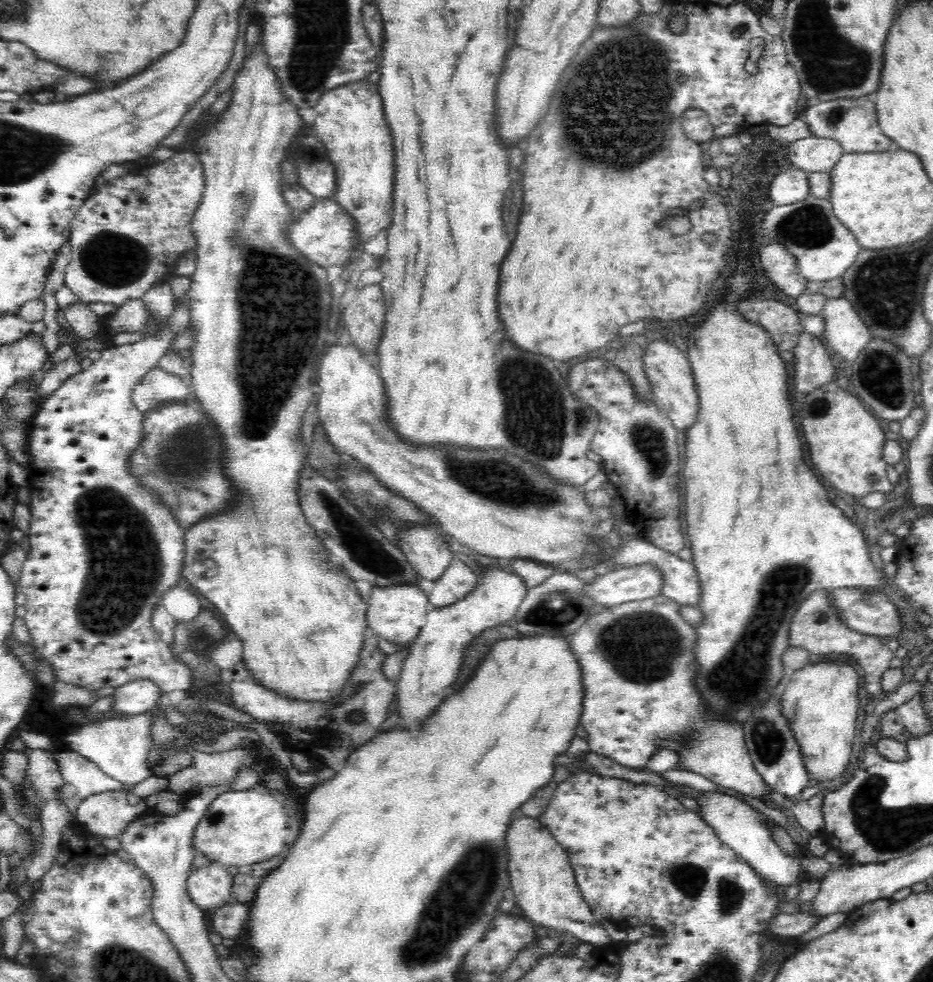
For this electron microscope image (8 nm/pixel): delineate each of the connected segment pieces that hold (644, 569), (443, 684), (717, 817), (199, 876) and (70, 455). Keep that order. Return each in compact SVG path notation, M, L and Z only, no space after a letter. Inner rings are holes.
M652 563L618 568L610 571L604 576L597 576L594 581L584 586L582 593L586 593L592 601L598 604L602 604L606 607L615 607L617 604L624 604L636 600L644 600L652 598L652 596L658 596L661 592L661 588L664 586L664 577L662 577L662 571Z
M494 568L478 573L477 585L462 600L442 608L431 607L425 626L420 629L403 661L403 670L396 680L398 692L394 708L398 708L408 730L414 730L440 706L444 698L436 696L442 696L444 690L455 683L468 644L490 628L507 624L526 596L526 583L519 574Z
M718 791L700 793L697 803L700 807L699 817L704 819L704 822L712 828L724 845L732 849L762 879L783 889L805 877L801 866L802 855L788 855L776 845L771 830L766 826L767 817L762 812L748 805L740 797Z
M224 865L192 869L187 878L187 890L192 903L204 912L212 912L231 902L233 876Z
M186 292L182 298L178 298L174 312L167 320L167 327L163 331L136 343L114 345L113 348L102 351L102 356L93 362L88 369L74 374L72 378L66 380L60 388L56 389L56 392L46 397L46 400L40 404L40 411L36 414L36 417L32 418L33 422L29 426L28 455L30 455L30 463L27 465L27 469L30 474L28 488L31 498L27 505L31 512L31 523L26 534L30 542L30 551L27 553L24 564L22 564L18 589L21 589L27 595L27 601L24 604L27 611L23 619L30 632L32 642L36 649L40 651L42 658L46 658L50 662L58 681L72 683L93 691L109 686L116 688L142 679L154 681L163 692L174 692L174 690L188 692L192 688L194 682L193 670L182 660L173 657L171 645L160 640L159 634L151 624L152 612L162 600L162 596L180 582L182 566L184 566L184 554L186 554L186 547L184 547L186 530L174 519L170 507L164 504L164 501L160 499L160 495L156 495L154 491L145 488L128 471L130 456L134 454L134 450L140 446L140 442L146 436L144 427L142 427L145 414L140 412L133 403L132 389L135 388L140 379L148 374L148 371L157 367L158 362L171 348L170 344L174 342L174 338L182 330L188 328L190 319Z

